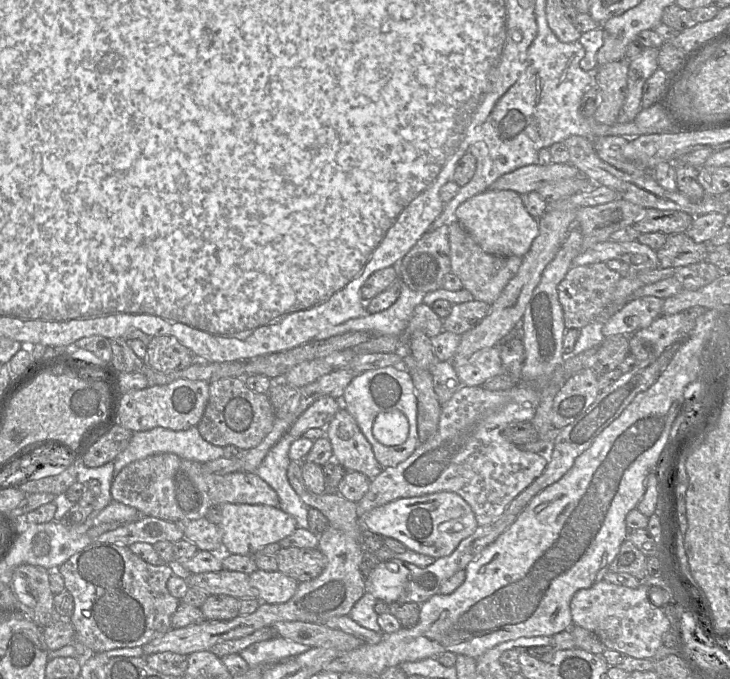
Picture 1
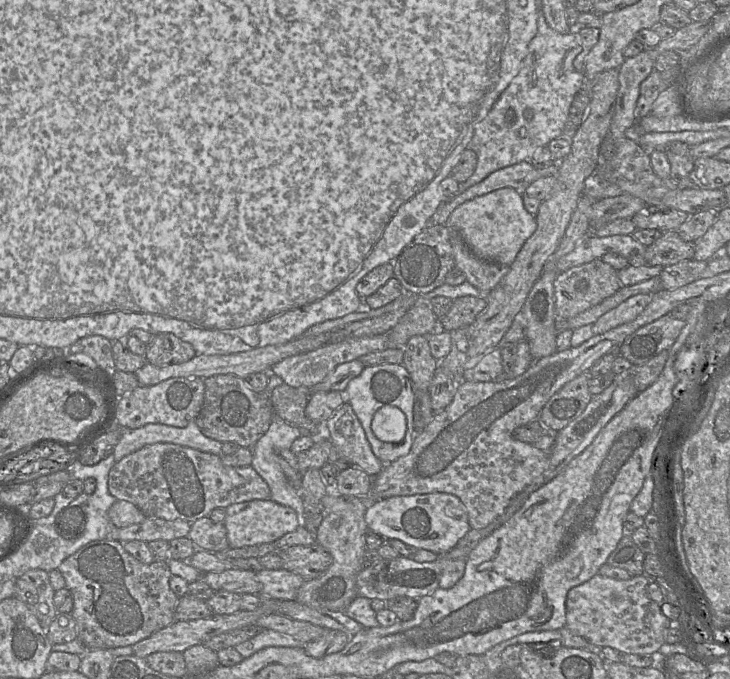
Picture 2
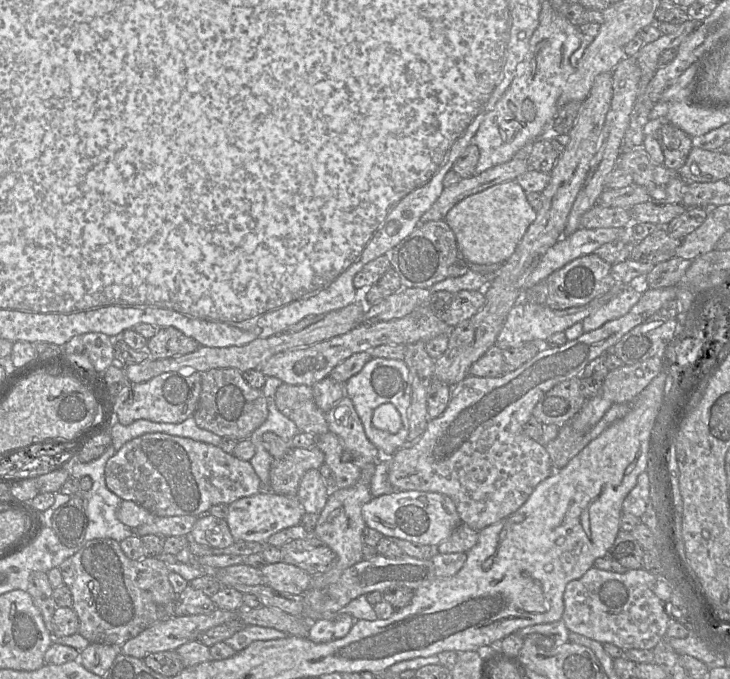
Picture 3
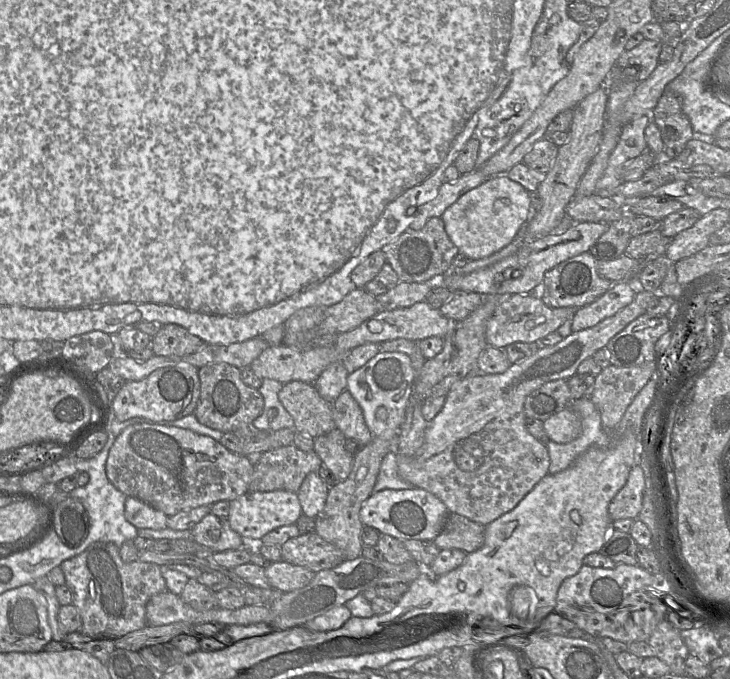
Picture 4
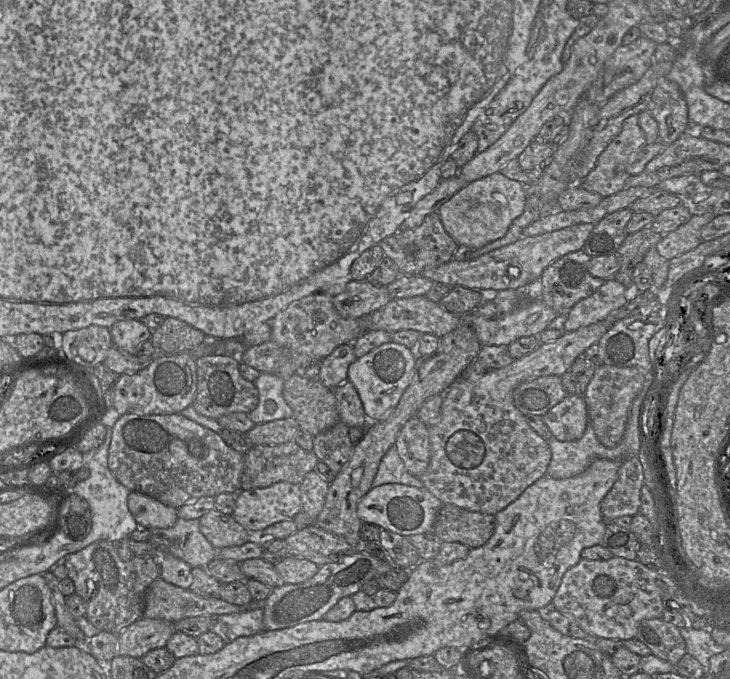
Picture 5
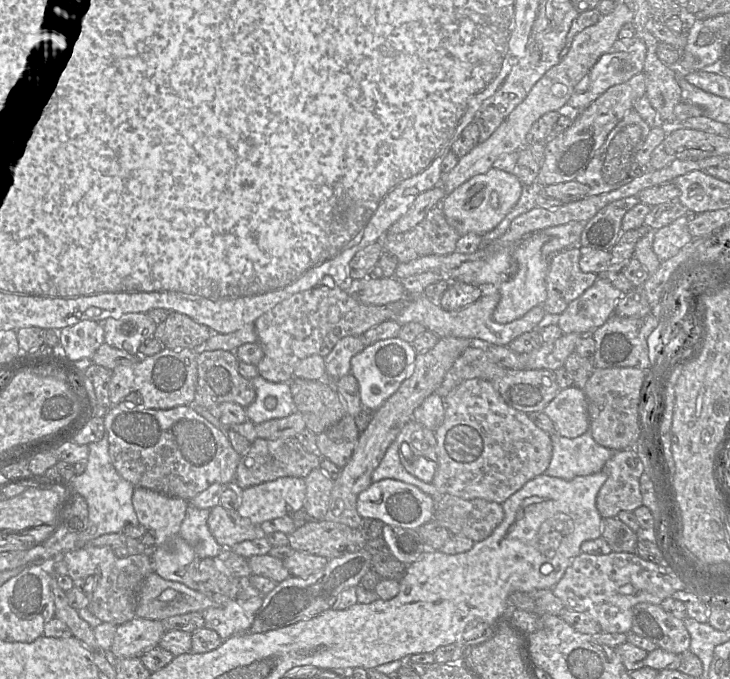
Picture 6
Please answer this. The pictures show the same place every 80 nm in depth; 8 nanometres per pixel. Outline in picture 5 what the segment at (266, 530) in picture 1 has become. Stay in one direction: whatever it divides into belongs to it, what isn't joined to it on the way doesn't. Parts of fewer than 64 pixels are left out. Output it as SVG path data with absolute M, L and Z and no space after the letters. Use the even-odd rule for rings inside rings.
M281 481L263 488L240 490L232 516L249 532L262 531L274 523L293 520L301 510L300 485Z

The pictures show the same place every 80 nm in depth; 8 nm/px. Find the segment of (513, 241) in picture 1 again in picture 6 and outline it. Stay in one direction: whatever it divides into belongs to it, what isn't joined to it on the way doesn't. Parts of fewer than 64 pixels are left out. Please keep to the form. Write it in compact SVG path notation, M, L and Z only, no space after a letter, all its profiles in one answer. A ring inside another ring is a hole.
M492 167L484 174L473 176L451 193L441 203L443 213L460 235L476 233L483 235L493 230L514 208L522 194L523 184L513 174Z

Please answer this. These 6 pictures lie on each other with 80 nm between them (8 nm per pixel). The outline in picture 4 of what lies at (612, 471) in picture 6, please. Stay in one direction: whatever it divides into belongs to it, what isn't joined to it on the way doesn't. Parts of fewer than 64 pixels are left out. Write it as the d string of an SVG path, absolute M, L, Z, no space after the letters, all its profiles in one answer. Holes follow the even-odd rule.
M637 464L630 470L626 484L610 502L608 506L610 518L613 521L621 518L638 519L642 509L644 489L644 471Z

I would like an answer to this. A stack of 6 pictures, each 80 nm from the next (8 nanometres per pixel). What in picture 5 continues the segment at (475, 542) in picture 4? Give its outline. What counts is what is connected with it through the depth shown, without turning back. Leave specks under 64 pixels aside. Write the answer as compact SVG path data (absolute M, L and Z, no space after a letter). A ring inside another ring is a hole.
M443 503L436 516L433 531L443 542L459 542L472 549L488 542L495 526L495 515Z

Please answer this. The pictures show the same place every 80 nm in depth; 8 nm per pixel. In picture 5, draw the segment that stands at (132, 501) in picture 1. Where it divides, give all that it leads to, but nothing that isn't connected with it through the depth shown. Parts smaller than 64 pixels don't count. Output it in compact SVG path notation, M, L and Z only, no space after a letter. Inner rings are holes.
M181 413L121 415L112 428L108 467L131 492L140 492L173 507L222 493L237 494L245 454L232 449L221 436Z

